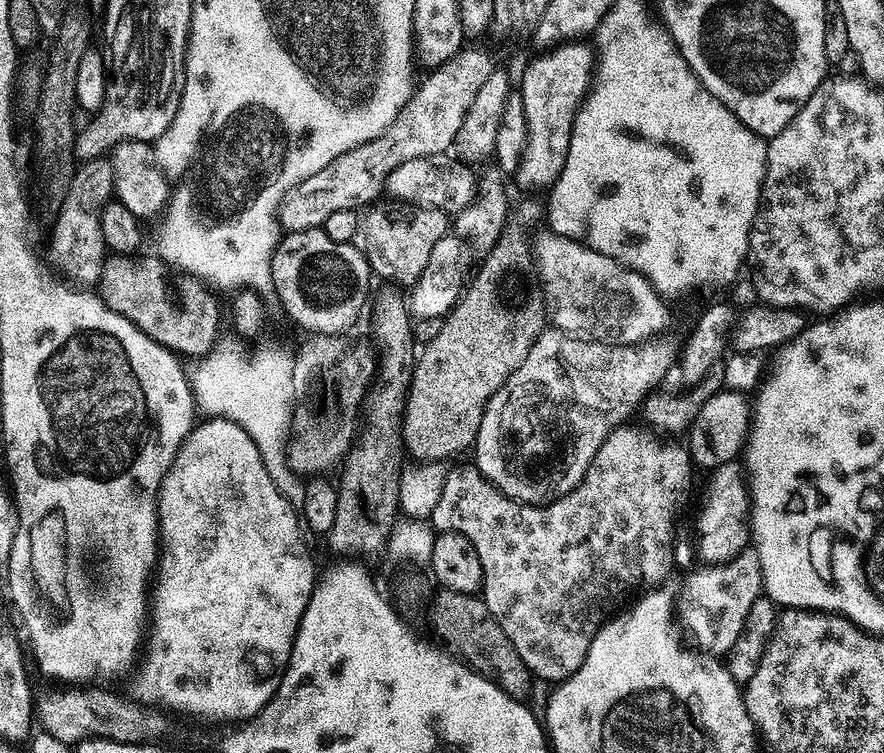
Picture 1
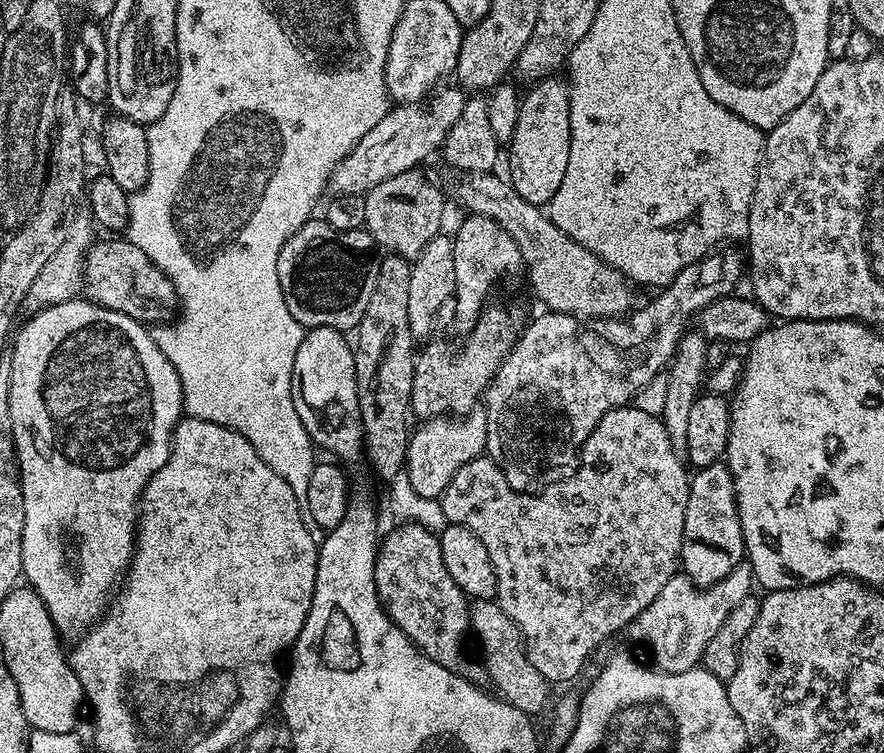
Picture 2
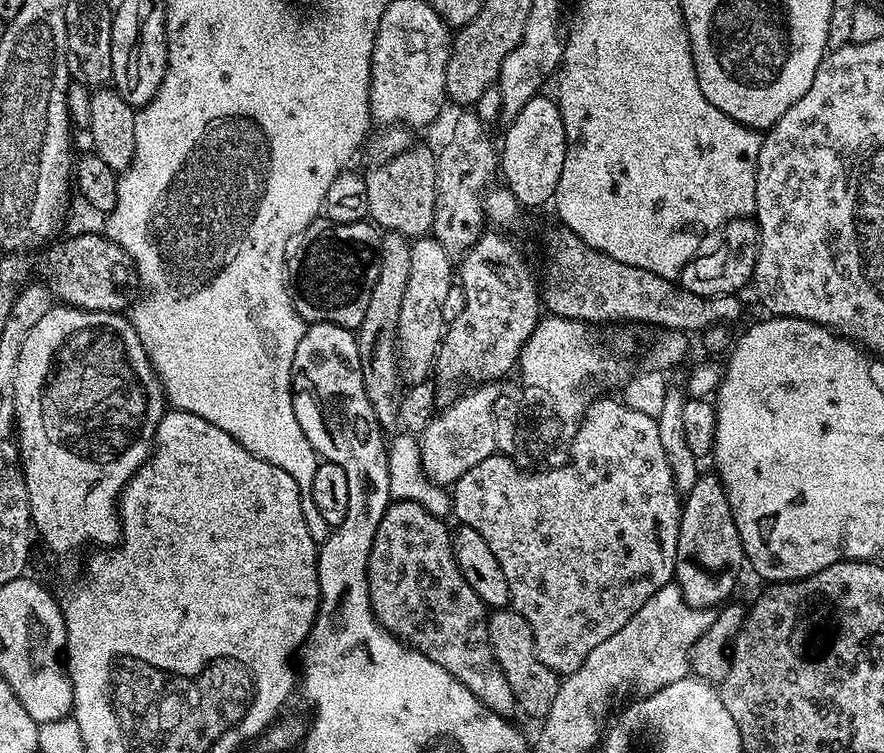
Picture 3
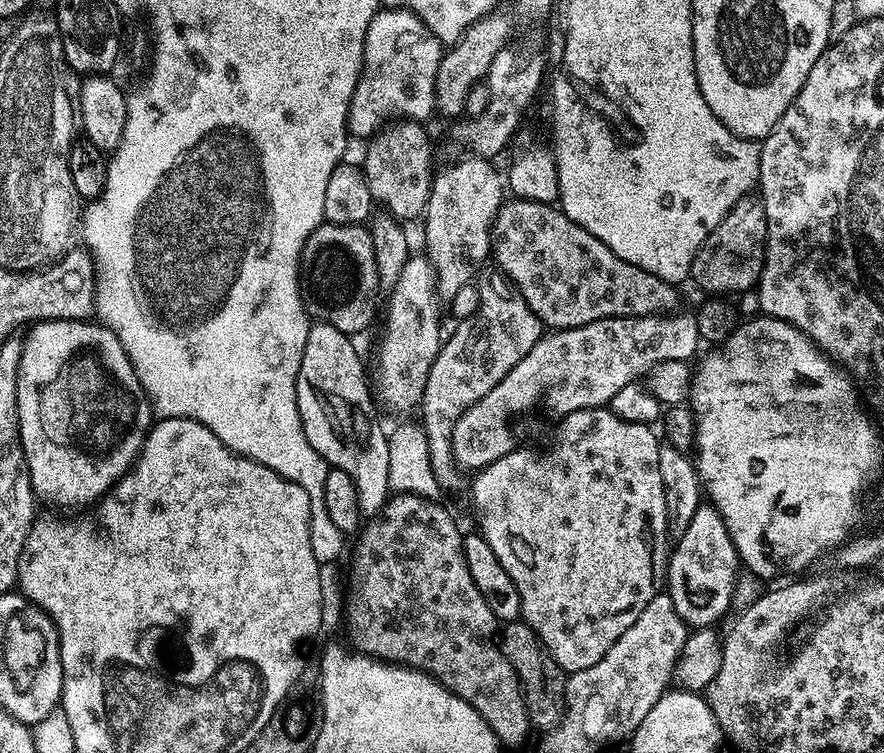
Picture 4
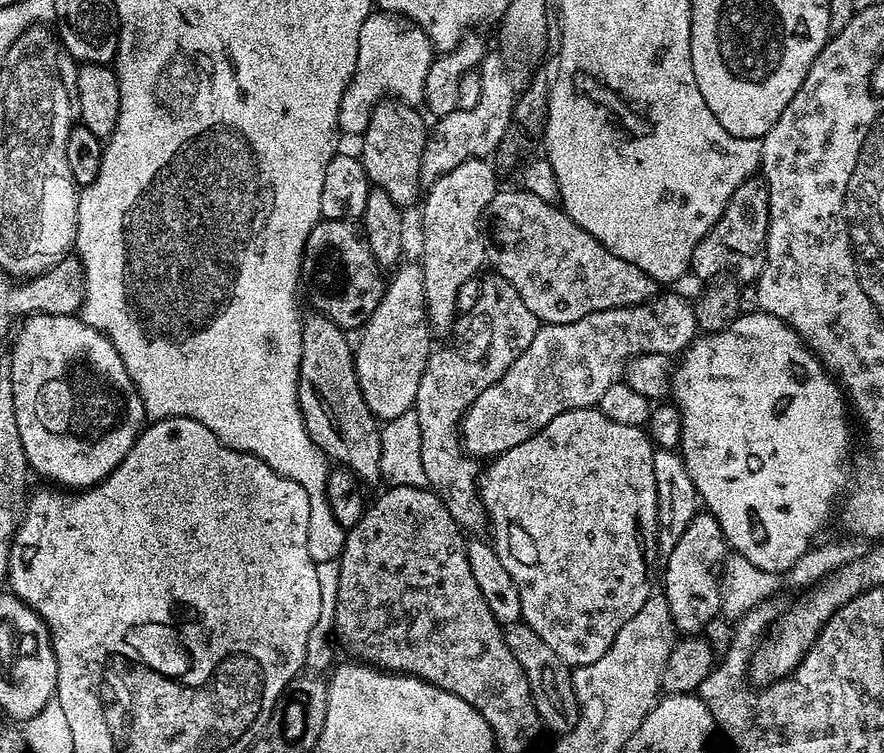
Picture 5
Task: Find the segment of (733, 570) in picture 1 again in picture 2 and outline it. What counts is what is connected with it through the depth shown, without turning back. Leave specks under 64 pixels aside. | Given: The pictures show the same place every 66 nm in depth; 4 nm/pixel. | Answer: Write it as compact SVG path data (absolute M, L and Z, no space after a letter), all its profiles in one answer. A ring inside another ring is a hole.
M743 562L724 578L708 587L694 587L692 581L684 574L677 574L662 586L658 598L642 610L642 614L631 625L633 632L640 640L648 643L652 651L655 667L666 672L684 672L701 663L706 646L714 634L726 622L730 610L742 602L742 598L753 595L754 577L752 565Z

